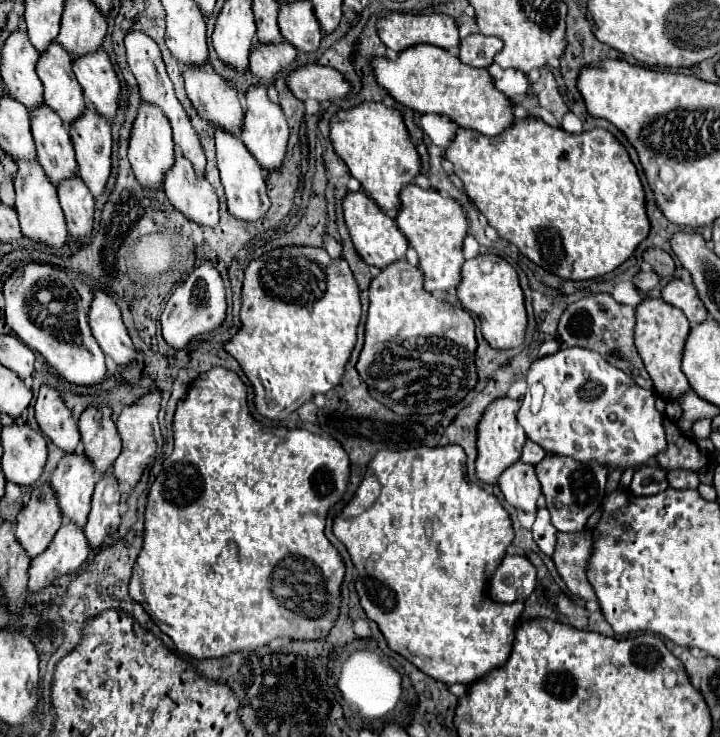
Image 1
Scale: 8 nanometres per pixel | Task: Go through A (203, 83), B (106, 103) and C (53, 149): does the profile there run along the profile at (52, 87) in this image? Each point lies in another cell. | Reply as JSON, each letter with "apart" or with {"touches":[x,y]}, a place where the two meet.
{"A":"apart","B":{"touches":[79,83]},"C":{"touches":[56,114]}}

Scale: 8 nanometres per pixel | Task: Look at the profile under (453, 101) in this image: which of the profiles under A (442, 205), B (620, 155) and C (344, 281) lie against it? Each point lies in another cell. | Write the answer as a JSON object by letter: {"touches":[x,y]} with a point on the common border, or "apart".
{"A":"apart","B":{"touches":[488,135]},"C":"apart"}

